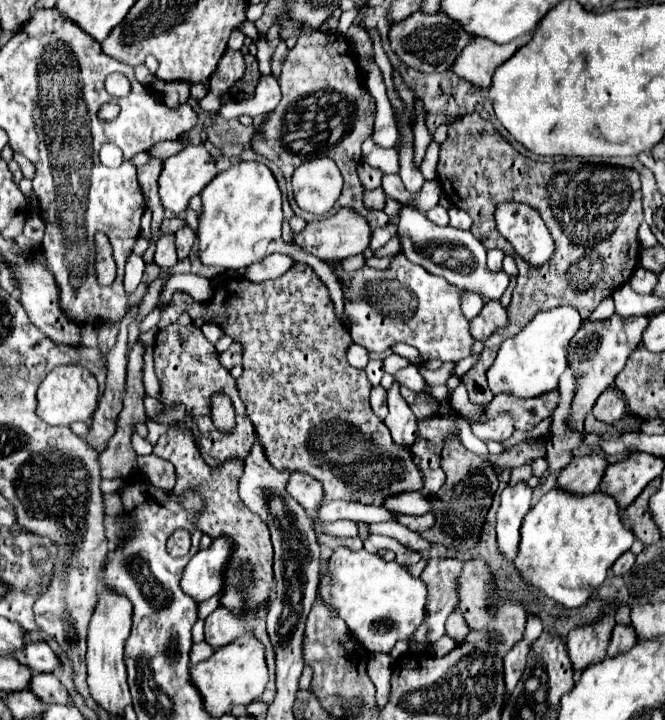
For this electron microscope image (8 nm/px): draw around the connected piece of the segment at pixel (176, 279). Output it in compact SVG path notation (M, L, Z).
M192 273L174 274L164 285L157 306L169 303L178 290L186 292L198 302L209 300L213 294L210 280Z

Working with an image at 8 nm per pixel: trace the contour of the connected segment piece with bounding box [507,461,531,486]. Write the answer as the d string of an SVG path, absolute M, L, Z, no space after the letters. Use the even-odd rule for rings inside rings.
M527 461L522 466L512 469L510 481L507 486L515 486L518 482L526 482L531 477L531 461Z

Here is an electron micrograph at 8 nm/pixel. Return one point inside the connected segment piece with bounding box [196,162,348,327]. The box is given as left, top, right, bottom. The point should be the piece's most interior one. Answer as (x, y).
(241, 216)

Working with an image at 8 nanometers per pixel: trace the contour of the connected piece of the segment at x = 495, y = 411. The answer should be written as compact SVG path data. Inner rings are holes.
M548 392L540 396L540 400L516 400L508 394L496 394L494 400L486 406L486 420L496 418L502 412L508 412L514 418L516 430L532 430L544 418L552 416L560 402L558 392Z

